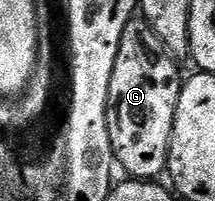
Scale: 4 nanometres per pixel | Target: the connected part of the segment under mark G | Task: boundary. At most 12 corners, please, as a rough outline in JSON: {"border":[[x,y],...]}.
{"border":[[143,19],[127,23],[111,71],[116,164],[166,172],[178,62]]}

